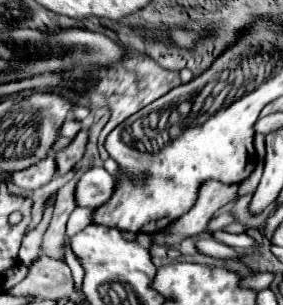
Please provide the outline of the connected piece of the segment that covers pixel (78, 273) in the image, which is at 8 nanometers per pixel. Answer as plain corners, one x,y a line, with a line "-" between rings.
67,237
66,241
67,250
65,253
65,263
69,266
69,268
72,271
73,281
75,282
75,288
80,289
83,284
85,272
71,248
69,237

